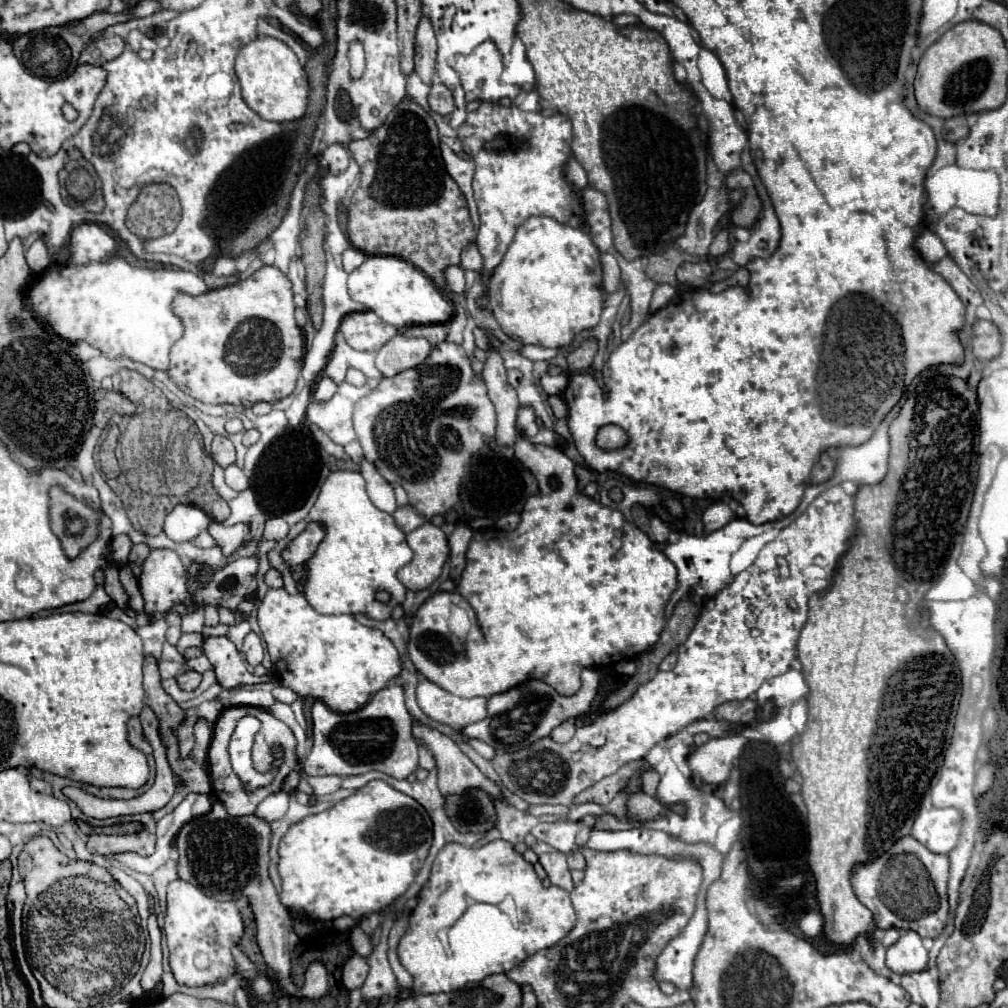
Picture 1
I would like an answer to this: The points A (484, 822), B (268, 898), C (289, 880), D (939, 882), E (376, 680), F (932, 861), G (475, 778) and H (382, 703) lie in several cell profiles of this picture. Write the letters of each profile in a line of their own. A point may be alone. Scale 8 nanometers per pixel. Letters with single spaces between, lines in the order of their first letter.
A
B
C
D F
E
G
H

